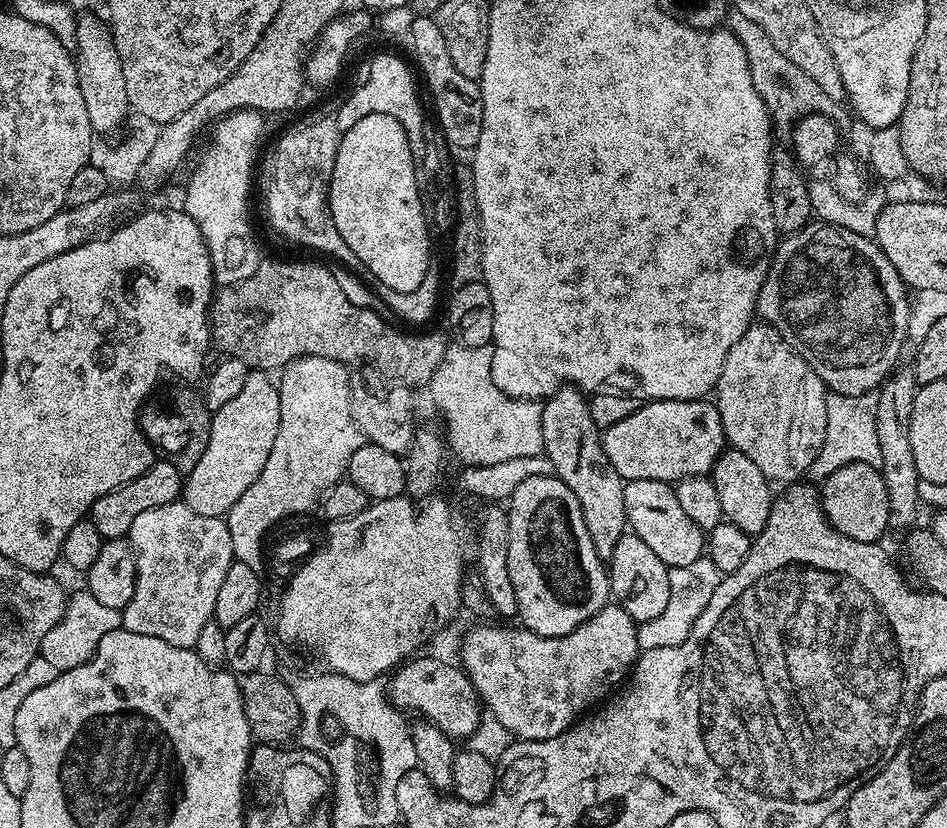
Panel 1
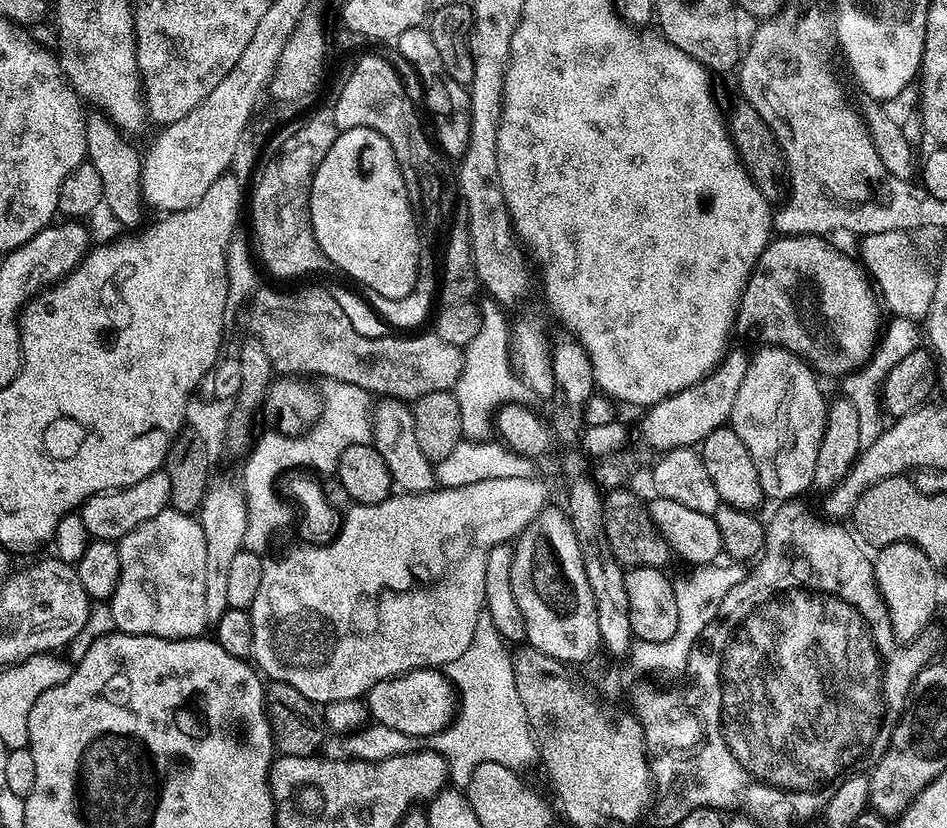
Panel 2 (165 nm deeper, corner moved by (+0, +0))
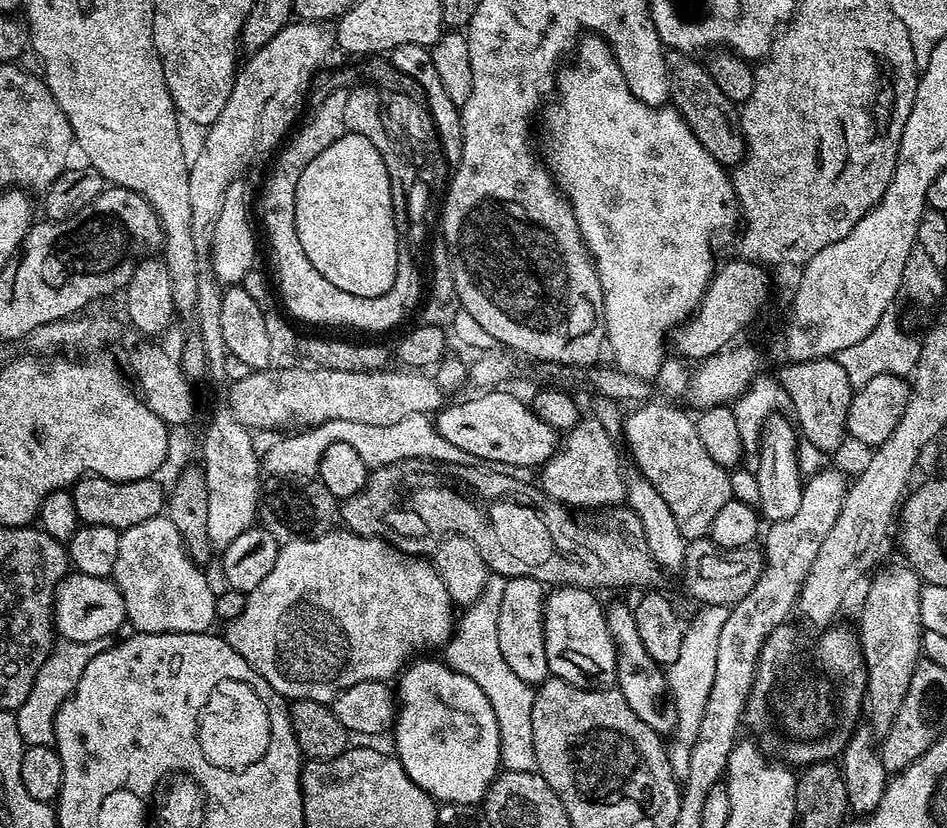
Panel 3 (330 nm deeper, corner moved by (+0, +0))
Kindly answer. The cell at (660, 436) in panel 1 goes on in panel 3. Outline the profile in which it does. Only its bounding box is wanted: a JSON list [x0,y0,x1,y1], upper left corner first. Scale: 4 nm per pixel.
[434,390,558,470]

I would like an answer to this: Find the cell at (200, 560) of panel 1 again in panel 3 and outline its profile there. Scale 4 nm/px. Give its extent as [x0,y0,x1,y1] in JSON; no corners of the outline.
[111,514,217,633]

